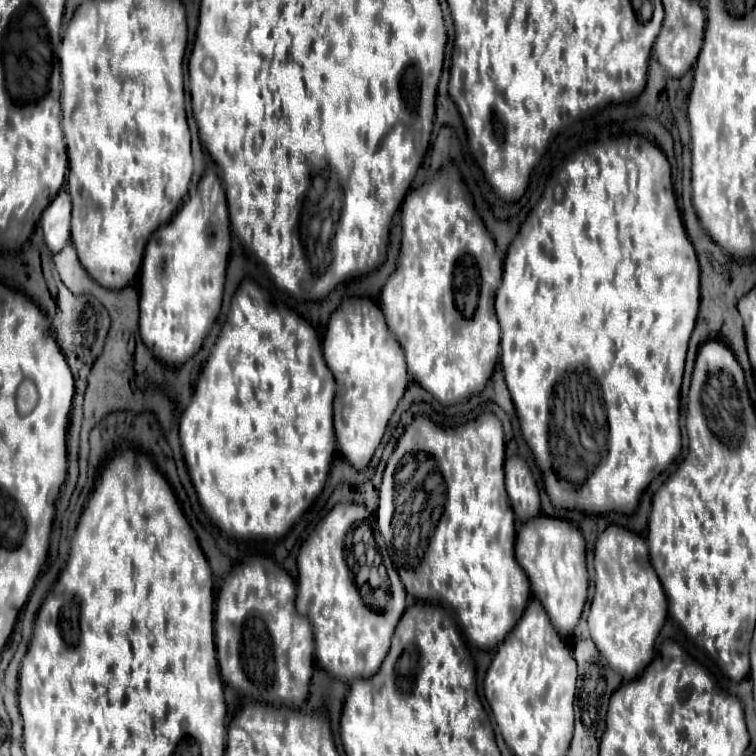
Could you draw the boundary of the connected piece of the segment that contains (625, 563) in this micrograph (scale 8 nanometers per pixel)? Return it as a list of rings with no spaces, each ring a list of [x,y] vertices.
[[[608,525],[596,541],[596,593],[588,627],[598,651],[624,679],[634,679],[654,657],[654,641],[664,625],[668,601],[650,563],[646,541],[622,525]]]

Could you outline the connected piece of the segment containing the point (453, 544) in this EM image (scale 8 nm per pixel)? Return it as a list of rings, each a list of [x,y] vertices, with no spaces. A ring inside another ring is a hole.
[[[486,413],[454,429],[444,429],[430,417],[418,415],[404,429],[390,461],[392,475],[386,475],[380,485],[376,523],[406,591],[416,599],[448,603],[456,609],[460,629],[474,647],[496,647],[516,625],[530,599],[528,577],[514,555],[516,521],[504,491],[504,431],[500,419]],[[400,481],[404,481],[404,487],[398,491]]]

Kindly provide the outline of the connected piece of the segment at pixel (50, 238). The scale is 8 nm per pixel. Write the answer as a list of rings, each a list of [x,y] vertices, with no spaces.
[[[60,191],[52,203],[44,209],[40,219],[44,241],[52,253],[62,251],[70,241],[70,217],[72,217],[72,199],[66,191]]]

